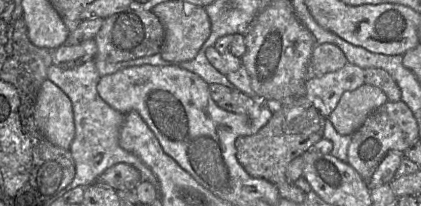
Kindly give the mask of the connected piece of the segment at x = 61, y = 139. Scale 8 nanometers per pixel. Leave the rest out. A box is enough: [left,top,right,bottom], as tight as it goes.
[33,79,75,149]

